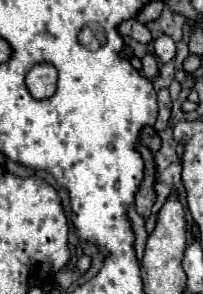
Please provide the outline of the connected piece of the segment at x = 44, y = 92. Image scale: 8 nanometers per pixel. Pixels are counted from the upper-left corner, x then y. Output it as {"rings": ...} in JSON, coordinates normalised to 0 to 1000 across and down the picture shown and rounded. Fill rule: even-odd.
{"rings":[[[177,218],[138,259],[128,259],[128,293],[167,333],[236,333],[256,313],[276,313],[276,231],[256,218]]]}

